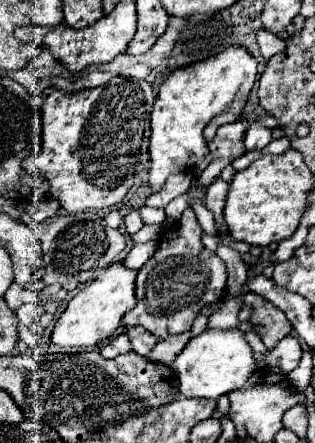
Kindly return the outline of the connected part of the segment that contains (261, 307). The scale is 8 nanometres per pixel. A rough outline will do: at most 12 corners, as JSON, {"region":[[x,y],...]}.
{"region":[[244,294],[252,320],[262,326],[262,342],[272,350],[292,326],[258,294]]}

